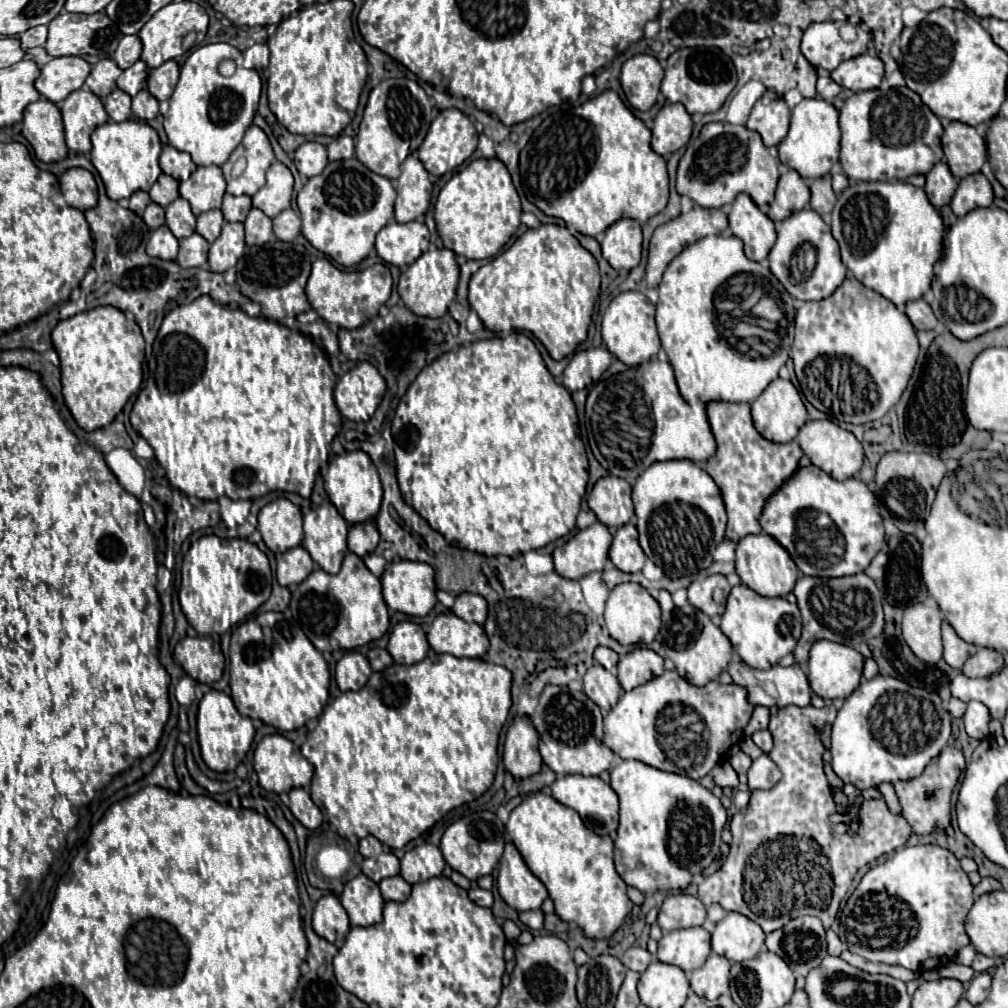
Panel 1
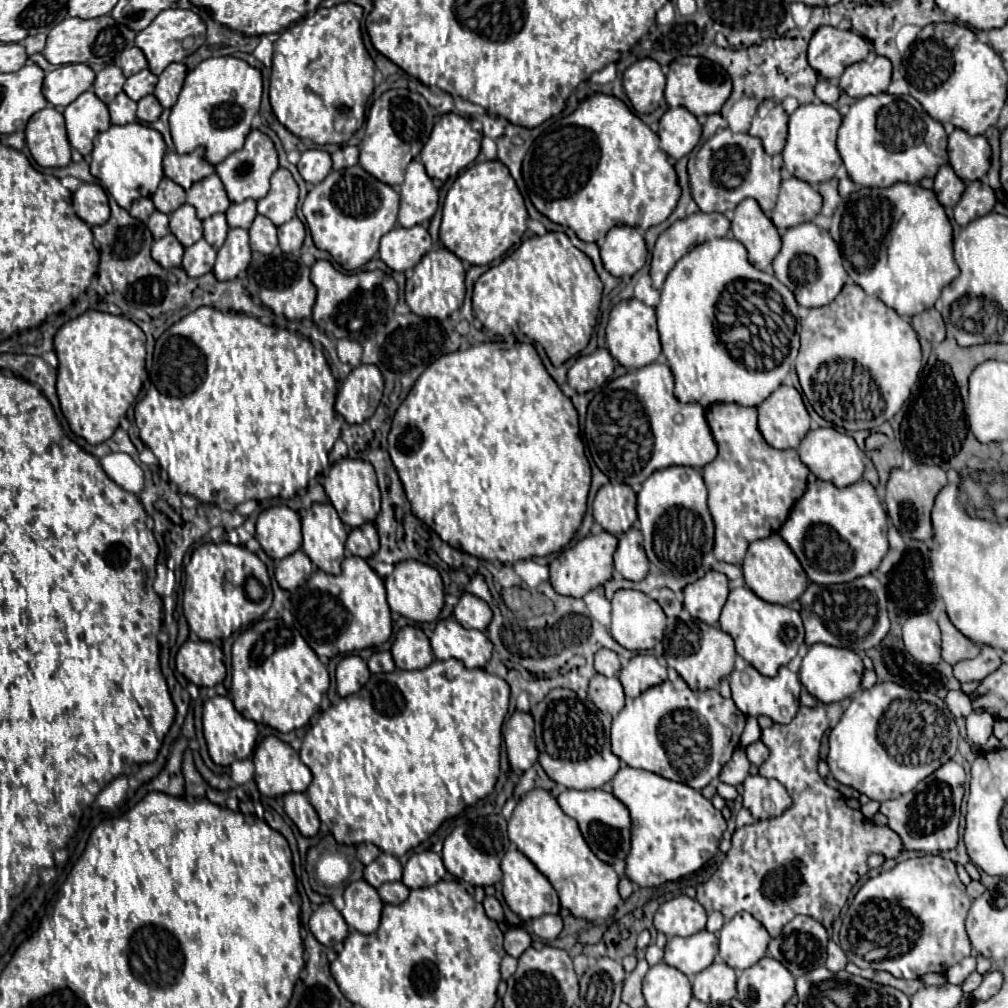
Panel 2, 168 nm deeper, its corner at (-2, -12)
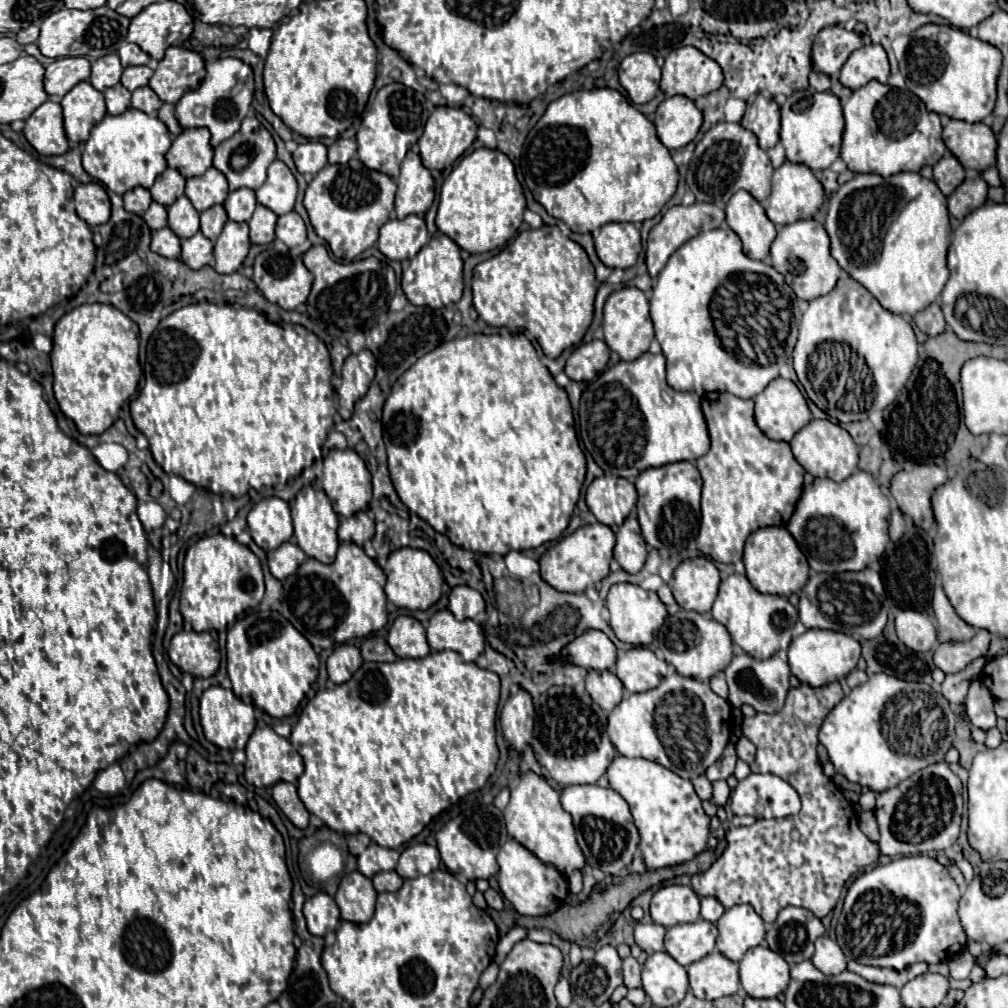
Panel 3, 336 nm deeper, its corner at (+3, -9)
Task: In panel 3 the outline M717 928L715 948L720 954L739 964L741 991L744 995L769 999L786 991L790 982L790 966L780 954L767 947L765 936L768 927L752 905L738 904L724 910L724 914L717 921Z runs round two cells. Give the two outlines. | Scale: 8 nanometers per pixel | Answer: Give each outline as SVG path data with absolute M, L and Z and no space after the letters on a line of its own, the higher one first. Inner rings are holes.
M738 904L724 910L717 928L716 950L739 963L748 949L765 943L768 927L752 905Z
M766 943L748 949L739 964L741 991L756 999L776 998L790 982L790 966Z

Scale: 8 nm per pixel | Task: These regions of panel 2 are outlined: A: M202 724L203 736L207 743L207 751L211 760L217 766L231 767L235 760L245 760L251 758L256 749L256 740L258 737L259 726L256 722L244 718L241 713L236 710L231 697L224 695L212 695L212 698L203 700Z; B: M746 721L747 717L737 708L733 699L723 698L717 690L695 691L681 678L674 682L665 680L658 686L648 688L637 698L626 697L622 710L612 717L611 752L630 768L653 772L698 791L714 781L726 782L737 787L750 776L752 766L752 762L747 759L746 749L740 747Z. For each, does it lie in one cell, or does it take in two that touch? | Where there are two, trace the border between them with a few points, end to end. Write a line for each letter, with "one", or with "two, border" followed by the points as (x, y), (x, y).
A: one
B: two, border (739, 747), (734, 750), (720, 769), (718, 780)

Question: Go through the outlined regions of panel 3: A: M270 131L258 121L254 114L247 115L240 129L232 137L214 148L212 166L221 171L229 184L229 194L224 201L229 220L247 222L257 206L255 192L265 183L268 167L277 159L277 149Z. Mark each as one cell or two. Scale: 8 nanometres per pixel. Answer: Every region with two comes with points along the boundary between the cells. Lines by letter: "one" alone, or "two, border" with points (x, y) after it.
A: two, border (229, 192), (244, 186), (254, 192)

